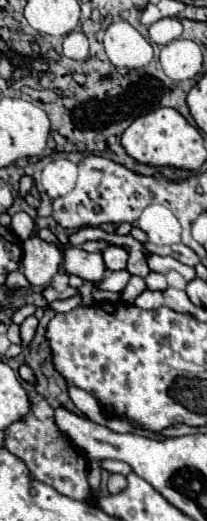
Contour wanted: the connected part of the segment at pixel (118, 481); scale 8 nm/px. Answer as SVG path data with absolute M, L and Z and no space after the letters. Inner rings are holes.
M111 474L109 476L109 482L107 482L109 494L119 494L121 490L125 490L125 486L127 486L125 476L121 476L121 474Z

